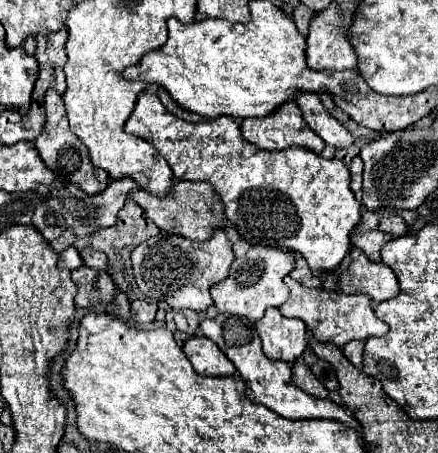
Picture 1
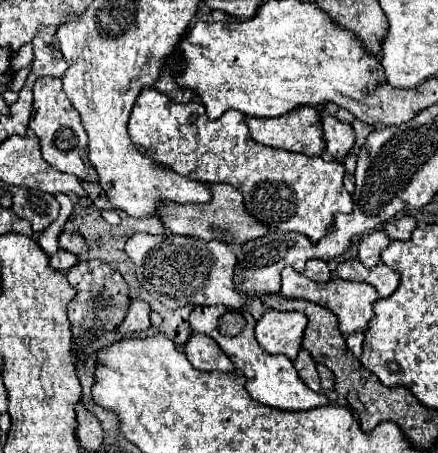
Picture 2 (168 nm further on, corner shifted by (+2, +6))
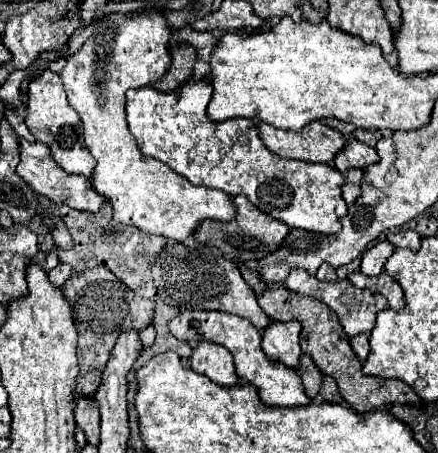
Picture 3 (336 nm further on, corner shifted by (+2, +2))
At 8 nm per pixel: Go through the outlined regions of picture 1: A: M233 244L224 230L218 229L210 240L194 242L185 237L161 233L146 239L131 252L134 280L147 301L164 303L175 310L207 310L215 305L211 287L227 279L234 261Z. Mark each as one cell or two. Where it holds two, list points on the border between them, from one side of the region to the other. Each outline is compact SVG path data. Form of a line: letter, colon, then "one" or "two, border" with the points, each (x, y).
A: one

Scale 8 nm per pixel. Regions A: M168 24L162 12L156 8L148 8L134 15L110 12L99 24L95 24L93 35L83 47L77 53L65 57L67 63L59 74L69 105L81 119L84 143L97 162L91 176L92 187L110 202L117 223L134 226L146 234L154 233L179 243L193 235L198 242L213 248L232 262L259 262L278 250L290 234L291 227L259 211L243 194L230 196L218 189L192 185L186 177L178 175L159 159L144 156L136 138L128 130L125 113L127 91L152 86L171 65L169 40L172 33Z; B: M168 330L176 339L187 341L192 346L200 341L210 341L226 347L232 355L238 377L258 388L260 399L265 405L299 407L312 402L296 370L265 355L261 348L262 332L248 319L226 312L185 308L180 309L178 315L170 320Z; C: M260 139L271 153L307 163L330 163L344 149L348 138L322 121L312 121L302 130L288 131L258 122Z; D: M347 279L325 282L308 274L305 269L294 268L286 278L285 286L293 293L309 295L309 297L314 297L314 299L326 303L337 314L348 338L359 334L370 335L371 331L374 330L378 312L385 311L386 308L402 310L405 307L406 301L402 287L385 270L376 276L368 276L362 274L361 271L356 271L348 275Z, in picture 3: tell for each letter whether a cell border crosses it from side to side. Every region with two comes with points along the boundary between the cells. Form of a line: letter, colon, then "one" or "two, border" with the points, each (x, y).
A: two, border (232, 196), (231, 199), (236, 210), (232, 220), (223, 222), (206, 219), (193, 234)
B: one
C: one
D: two, border (349, 279), (360, 288), (378, 292), (387, 301), (388, 307)

